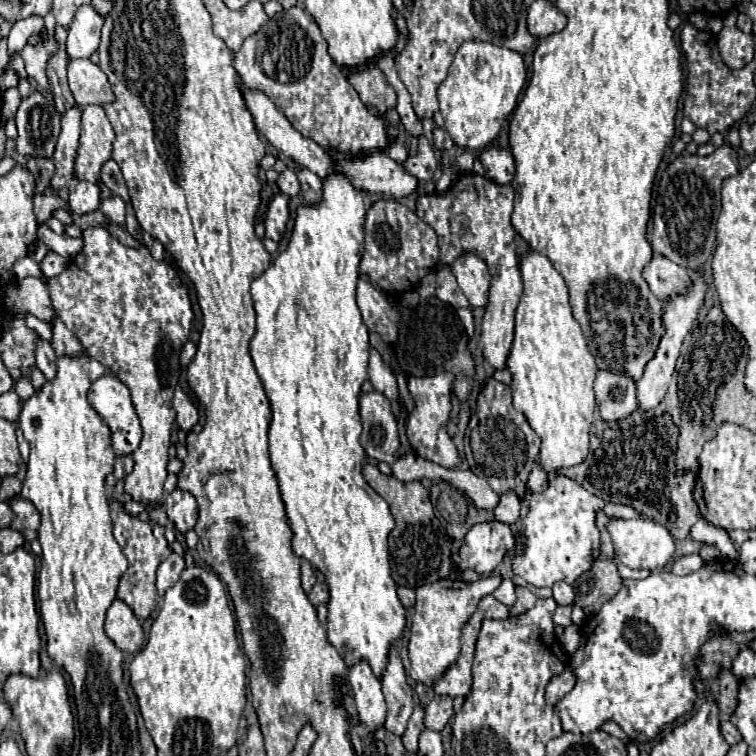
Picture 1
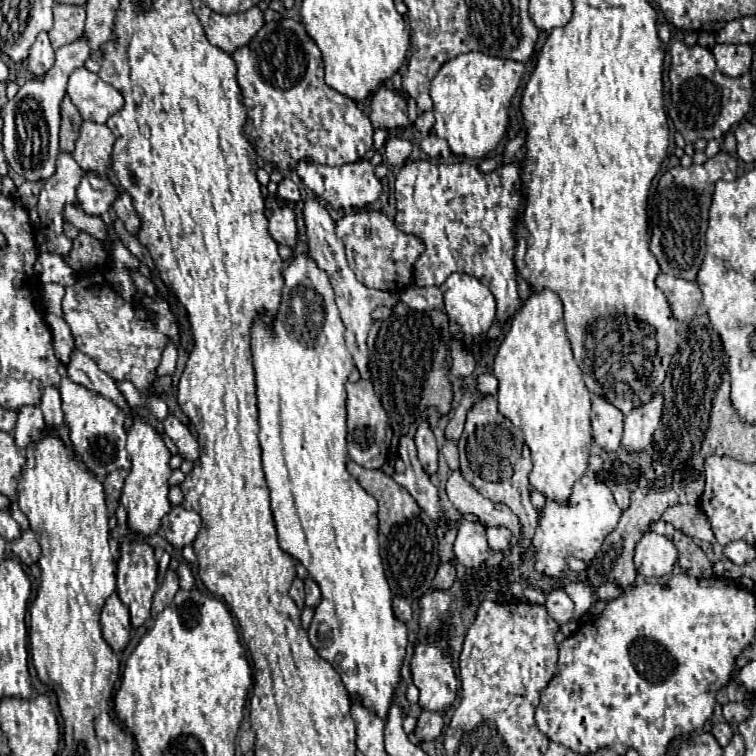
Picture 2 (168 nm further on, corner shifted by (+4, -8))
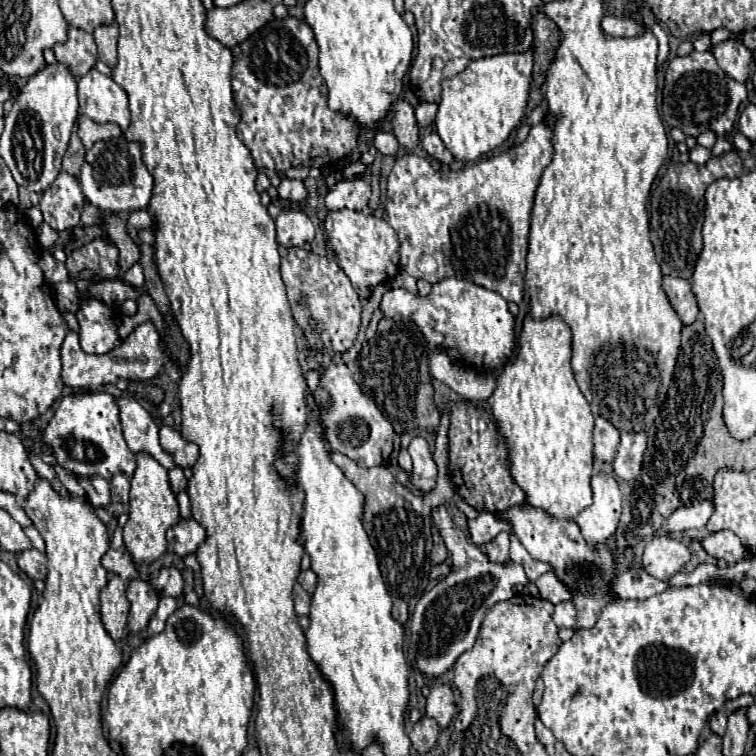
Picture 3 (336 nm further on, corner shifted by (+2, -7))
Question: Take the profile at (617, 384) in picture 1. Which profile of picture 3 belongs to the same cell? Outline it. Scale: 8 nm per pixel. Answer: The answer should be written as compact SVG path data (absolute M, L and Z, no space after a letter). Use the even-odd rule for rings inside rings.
M597 416L595 418L595 430L593 430L593 454L597 460L611 464L613 456L617 452L617 444L619 444L619 430L605 418Z

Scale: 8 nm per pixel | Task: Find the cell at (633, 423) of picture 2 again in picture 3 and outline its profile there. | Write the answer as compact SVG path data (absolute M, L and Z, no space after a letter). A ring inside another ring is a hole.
M621 434L617 456L613 462L615 476L625 482L635 482L641 472L643 452L647 448L647 434Z

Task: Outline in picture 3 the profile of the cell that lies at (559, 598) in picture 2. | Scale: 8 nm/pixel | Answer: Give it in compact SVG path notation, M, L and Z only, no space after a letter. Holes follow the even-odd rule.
M561 602L555 606L555 612L553 612L553 622L559 626L559 628L575 628L575 622L577 622L577 610L571 602Z

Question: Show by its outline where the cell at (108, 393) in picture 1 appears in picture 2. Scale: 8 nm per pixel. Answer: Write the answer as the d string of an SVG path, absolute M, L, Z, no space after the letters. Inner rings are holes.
M61 361L57 369L61 375L59 393L63 399L63 413L65 413L65 423L69 427L69 439L75 445L81 461L87 465L87 469L95 471L95 475L101 479L115 469L131 469L131 459L125 449L125 441L127 441L125 417L127 415L123 413L123 409L119 409L119 405L115 405L113 401L107 401L107 397L99 393L91 393L87 387L73 383L67 377Z

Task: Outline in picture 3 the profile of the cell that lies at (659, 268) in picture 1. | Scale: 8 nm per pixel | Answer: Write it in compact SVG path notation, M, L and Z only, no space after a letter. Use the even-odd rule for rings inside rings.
M665 276L663 278L663 290L671 302L671 306L675 308L675 312L679 314L683 324L693 324L697 318L697 300L691 292L691 284L683 278L673 278L673 276Z

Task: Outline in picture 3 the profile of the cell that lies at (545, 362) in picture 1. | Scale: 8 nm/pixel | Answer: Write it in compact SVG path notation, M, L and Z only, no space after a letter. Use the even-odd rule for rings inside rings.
M559 316L545 320L527 318L517 342L519 350L515 358L505 364L497 380L497 388L489 396L487 404L501 436L505 436L511 476L513 482L525 492L525 504L531 508L541 508L553 518L575 520L575 516L593 502L593 414L571 372L571 330Z

